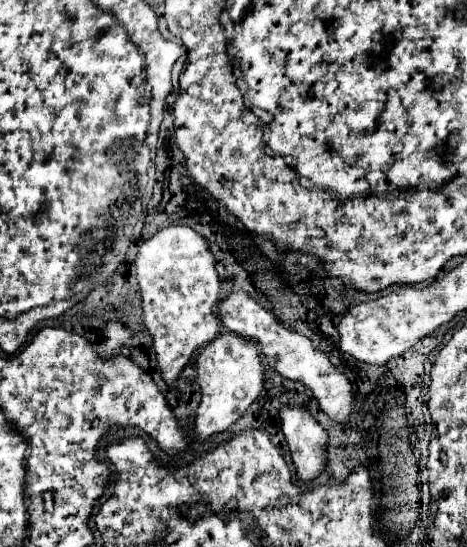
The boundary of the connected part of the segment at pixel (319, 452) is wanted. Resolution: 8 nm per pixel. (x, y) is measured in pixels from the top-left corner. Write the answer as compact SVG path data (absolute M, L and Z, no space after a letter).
M282 406L280 422L298 478L316 478L326 464L328 434L306 408L298 406Z

